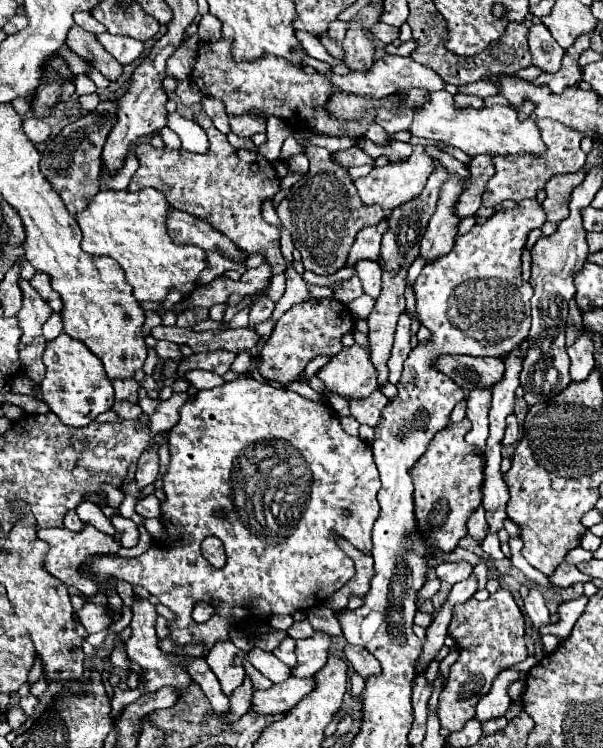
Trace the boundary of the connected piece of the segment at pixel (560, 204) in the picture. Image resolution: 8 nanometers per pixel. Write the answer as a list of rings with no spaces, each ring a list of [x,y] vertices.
[[[584,169],[578,173],[566,173],[566,175],[554,175],[544,191],[546,191],[546,199],[542,203],[548,221],[560,223],[560,219],[564,219],[568,215],[568,203],[570,203],[570,195],[574,191],[574,187],[578,187],[584,179]]]

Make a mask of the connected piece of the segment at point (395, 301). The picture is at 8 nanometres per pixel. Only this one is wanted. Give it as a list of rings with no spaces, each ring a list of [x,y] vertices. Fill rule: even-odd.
[[[400,269],[396,273],[384,271],[382,275],[382,293],[376,299],[374,311],[368,317],[368,341],[372,351],[372,363],[378,369],[378,383],[388,381],[388,367],[386,361],[392,351],[394,343],[394,331],[398,317],[402,315],[406,301],[404,301],[404,289],[406,289],[406,271]]]

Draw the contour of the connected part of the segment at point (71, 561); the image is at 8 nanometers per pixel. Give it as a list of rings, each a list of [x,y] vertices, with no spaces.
[[[86,525],[80,533],[74,533],[74,531],[66,529],[66,527],[62,527],[62,529],[40,529],[40,531],[38,531],[38,539],[46,541],[46,543],[50,545],[50,549],[48,549],[48,553],[46,553],[46,559],[44,559],[46,571],[48,571],[50,575],[58,577],[64,585],[72,585],[72,587],[76,587],[80,593],[84,593],[84,595],[88,595],[88,597],[94,597],[94,595],[98,593],[98,587],[96,587],[90,579],[84,579],[84,577],[78,573],[78,567],[80,567],[82,561],[84,561],[88,555],[92,555],[92,553],[102,553],[102,555],[106,555],[106,553],[116,553],[116,551],[120,549],[120,543],[116,543],[114,537],[100,533],[100,531],[98,531],[96,527],[92,527],[92,525]]]

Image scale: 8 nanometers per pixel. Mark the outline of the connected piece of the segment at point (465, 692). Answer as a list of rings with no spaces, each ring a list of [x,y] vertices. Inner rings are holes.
[[[498,589],[490,599],[470,599],[454,607],[452,623],[448,627],[450,637],[458,647],[458,661],[450,669],[450,679],[440,693],[440,723],[450,731],[460,731],[466,721],[474,719],[476,705],[490,691],[500,671],[522,663],[528,657],[524,643],[524,615],[516,605],[508,589]]]

